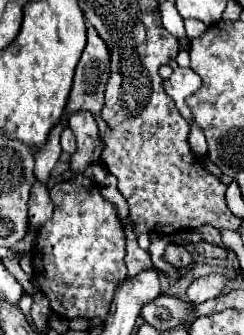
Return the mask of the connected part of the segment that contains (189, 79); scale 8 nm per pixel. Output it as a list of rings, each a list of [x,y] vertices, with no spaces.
[[[176,68],[172,72],[172,76],[162,82],[166,94],[170,98],[174,98],[180,114],[182,114],[190,125],[193,116],[186,104],[186,96],[190,96],[192,92],[196,92],[198,90],[198,84],[200,84],[200,76],[194,70],[190,70],[190,68]]]

